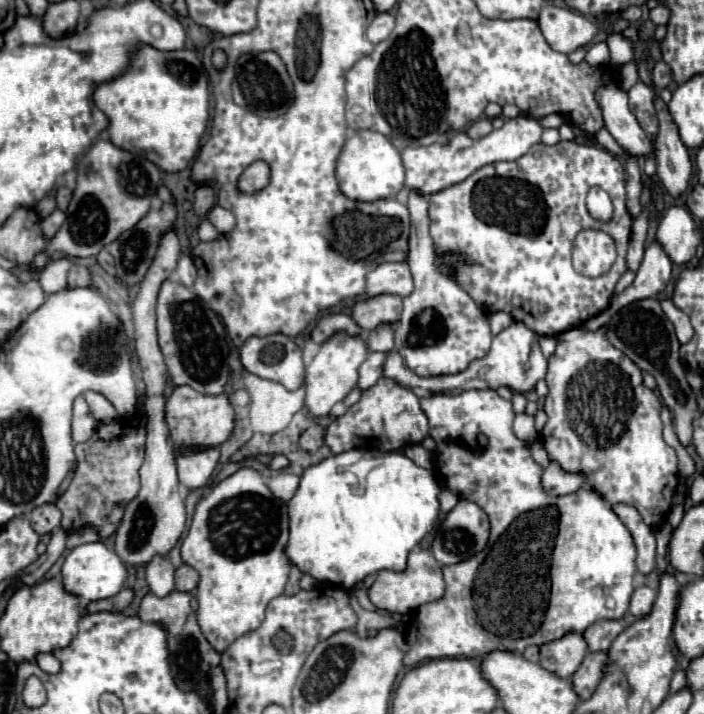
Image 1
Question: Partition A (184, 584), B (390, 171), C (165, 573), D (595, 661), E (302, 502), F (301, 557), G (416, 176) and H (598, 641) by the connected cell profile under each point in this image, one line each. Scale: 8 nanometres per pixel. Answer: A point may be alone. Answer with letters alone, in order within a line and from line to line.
A
B
C
D
E F
G
H

